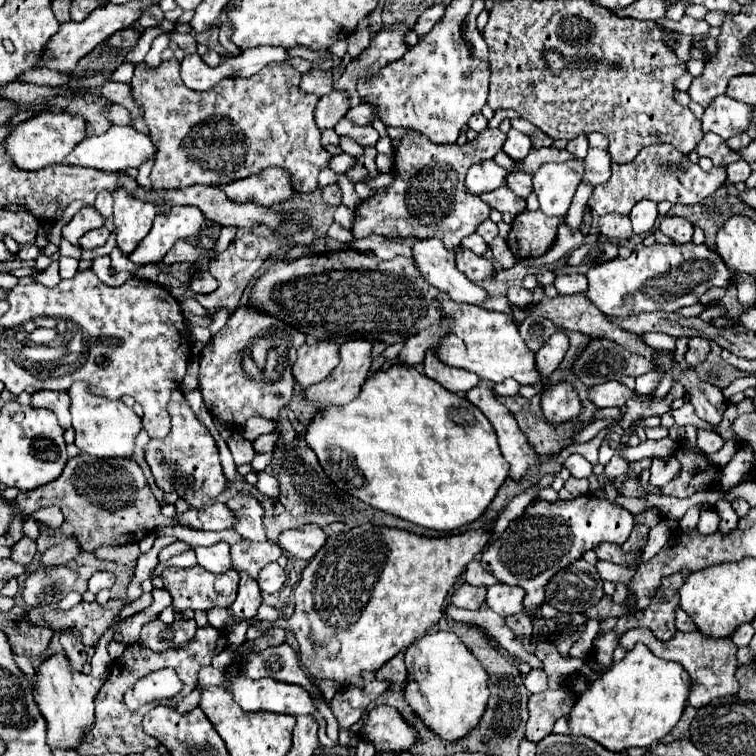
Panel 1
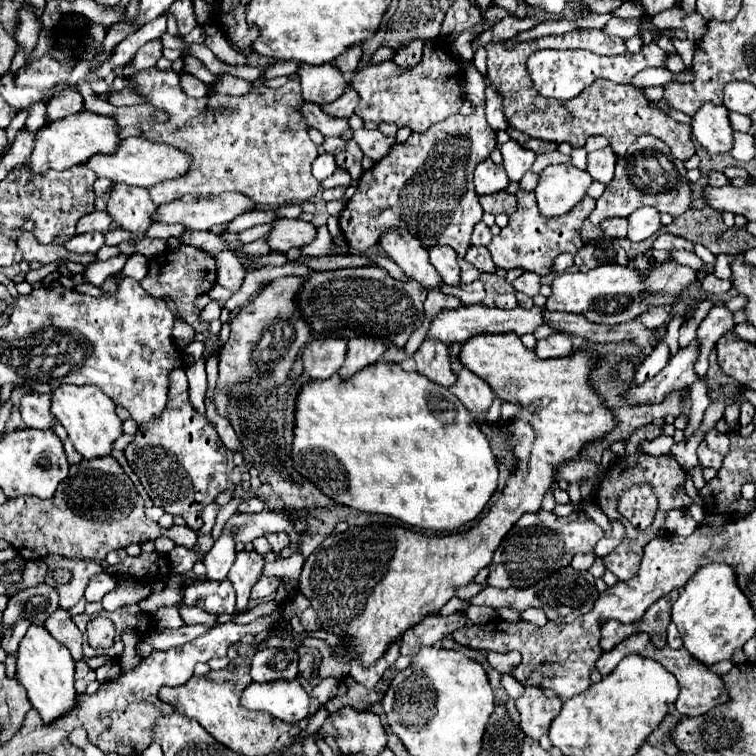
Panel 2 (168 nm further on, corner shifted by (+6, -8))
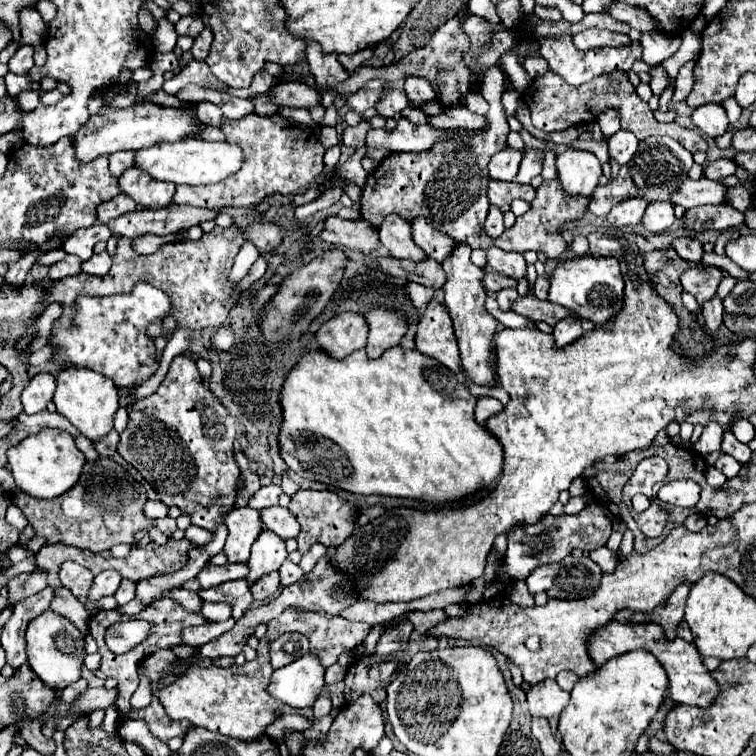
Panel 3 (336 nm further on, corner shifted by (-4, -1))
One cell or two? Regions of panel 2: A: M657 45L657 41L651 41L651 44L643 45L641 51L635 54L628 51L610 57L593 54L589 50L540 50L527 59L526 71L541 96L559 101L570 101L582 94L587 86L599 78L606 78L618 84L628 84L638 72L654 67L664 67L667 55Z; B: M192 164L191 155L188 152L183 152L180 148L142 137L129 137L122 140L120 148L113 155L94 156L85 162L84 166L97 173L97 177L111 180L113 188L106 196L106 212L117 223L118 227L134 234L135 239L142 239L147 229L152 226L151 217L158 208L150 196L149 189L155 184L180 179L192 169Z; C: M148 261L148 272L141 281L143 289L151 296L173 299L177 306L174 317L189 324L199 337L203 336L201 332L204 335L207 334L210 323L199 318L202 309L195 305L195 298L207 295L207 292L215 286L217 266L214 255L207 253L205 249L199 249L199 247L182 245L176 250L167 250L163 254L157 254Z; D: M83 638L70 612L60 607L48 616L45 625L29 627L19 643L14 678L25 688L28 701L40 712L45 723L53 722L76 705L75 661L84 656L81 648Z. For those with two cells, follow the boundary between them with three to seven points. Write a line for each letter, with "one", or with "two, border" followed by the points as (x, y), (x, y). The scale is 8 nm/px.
A: one
B: two, border (113, 183), (121, 182), (148, 189)
C: one
D: two, border (44, 625), (64, 645), (74, 661)

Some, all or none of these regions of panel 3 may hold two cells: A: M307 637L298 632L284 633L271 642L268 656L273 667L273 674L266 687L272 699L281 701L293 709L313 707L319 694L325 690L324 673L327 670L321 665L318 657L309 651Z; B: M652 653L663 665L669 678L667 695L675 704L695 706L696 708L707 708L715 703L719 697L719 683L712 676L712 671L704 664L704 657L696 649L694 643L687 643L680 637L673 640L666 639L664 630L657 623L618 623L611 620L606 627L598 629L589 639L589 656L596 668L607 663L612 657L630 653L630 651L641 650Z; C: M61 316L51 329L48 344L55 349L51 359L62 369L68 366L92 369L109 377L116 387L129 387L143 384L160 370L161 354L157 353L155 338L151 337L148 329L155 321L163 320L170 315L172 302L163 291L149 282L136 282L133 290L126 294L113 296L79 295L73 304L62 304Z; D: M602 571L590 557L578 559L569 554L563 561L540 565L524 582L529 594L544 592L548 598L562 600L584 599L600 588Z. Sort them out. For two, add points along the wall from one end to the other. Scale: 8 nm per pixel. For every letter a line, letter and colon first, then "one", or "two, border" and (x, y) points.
A: two, border (309, 653), (303, 654), (295, 660), (273, 670)
B: one
C: one
D: one

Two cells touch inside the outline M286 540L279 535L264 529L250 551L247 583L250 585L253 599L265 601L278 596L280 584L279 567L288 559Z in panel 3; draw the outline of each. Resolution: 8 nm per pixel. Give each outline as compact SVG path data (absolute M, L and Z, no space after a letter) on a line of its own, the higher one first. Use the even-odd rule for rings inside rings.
M266 529L259 534L253 542L250 559L246 563L248 567L246 580L249 585L255 584L255 581L265 574L278 572L281 564L288 559L285 543L286 540Z
M279 572L265 574L258 581L255 581L255 584L250 585L250 588L254 600L265 603L265 601L276 598L277 591L281 588Z

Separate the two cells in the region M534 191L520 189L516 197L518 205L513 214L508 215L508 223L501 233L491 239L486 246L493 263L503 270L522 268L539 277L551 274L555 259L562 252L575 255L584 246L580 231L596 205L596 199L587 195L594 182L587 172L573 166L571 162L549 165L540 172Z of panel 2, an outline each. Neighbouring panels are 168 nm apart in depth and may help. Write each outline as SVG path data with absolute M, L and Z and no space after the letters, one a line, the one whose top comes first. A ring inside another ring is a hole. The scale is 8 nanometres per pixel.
M571 162L549 165L540 172L535 188L541 214L548 218L564 216L587 195L594 182L587 172Z
M520 189L516 197L518 205L513 214L508 215L508 223L501 229L501 233L491 239L489 246L486 246L491 253L493 263L503 270L522 268L524 271L533 272L539 277L551 274L555 259L562 252L575 255L584 246L580 231L584 220L588 218L596 205L596 199L584 196L581 202L564 214L548 218L539 210L535 191L523 191Z

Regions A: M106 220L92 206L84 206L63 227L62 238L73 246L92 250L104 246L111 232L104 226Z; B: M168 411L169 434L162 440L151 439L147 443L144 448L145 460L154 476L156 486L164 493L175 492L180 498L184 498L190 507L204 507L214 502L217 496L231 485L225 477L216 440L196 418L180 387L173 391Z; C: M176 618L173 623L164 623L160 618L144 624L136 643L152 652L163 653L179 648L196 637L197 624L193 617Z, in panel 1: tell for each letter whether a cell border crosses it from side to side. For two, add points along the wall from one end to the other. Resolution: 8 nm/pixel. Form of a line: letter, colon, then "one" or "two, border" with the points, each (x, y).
A: two, border (103, 226), (100, 225), (89, 229), (78, 240), (80, 245)
B: one
C: one

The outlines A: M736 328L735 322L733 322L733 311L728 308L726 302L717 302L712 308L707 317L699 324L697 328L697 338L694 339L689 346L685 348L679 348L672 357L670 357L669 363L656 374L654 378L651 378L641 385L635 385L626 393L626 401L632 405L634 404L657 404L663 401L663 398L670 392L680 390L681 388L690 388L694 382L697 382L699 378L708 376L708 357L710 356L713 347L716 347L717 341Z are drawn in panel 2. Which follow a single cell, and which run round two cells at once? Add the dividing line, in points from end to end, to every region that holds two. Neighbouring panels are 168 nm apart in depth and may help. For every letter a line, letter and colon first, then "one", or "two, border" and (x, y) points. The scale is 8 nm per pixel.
A: two, border (696, 339), (699, 340), (699, 356), (695, 363), (695, 373), (699, 377)

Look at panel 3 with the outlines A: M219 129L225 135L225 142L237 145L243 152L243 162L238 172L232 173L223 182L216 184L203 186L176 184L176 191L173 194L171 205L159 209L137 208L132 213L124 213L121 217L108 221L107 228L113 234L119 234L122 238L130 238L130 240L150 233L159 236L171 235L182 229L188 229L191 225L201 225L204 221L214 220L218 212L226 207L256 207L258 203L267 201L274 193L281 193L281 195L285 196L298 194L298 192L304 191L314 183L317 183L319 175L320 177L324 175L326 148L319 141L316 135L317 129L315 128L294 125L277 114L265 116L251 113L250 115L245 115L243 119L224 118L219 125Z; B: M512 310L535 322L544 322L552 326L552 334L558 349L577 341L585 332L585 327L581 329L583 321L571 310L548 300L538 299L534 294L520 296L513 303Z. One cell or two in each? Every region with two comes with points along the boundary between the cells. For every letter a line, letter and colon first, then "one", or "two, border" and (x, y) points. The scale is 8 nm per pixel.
A: two, border (172, 202), (215, 208), (218, 211)
B: two, border (579, 320), (573, 316), (567, 316), (561, 318), (552, 326)

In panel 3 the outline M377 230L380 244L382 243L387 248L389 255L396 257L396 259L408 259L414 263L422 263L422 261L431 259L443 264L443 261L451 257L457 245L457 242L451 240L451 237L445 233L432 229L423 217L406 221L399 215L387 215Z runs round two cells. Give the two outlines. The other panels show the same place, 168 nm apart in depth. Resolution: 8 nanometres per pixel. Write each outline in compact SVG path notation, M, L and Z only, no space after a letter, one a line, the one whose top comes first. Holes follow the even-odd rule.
M387 215L377 230L380 244L387 248L392 257L408 259L414 263L422 263L428 259L427 254L412 239L411 222L403 217Z
M416 217L411 222L412 239L427 254L427 258L443 264L451 257L457 242L451 237L432 229L423 217Z

